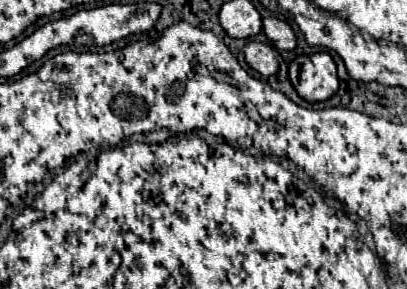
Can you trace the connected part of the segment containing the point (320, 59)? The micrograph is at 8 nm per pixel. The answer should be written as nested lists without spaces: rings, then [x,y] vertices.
[[[328,53],[298,55],[288,69],[290,81],[306,101],[326,101],[338,91],[336,63]]]

